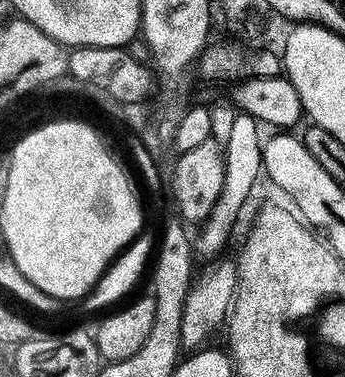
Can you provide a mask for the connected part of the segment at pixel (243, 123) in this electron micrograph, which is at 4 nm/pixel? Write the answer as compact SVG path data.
M240 111L235 117L233 127L229 133L229 142L221 145L223 149L223 161L225 162L225 182L221 186L221 194L213 206L213 210L207 215L207 219L202 221L198 229L199 237L196 235L193 240L193 248L196 253L207 258L215 258L227 244L227 239L231 236L231 227L235 224L235 219L239 216L239 211L243 208L243 203L251 196L251 187L255 184L255 179L263 172L263 140L259 136L261 124L250 114Z

